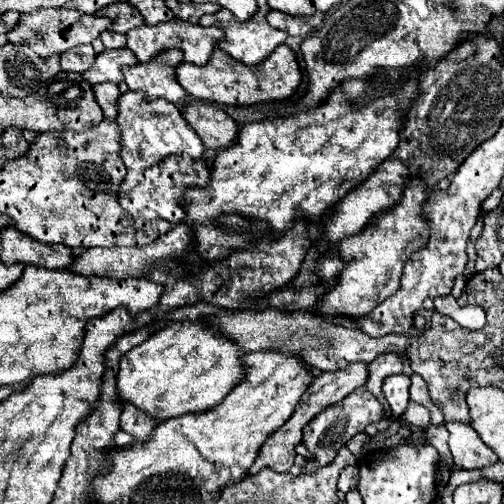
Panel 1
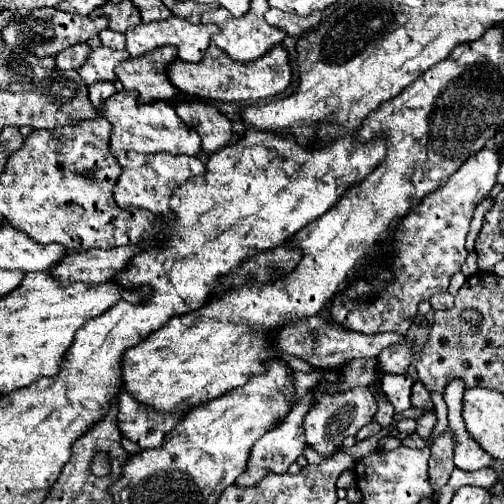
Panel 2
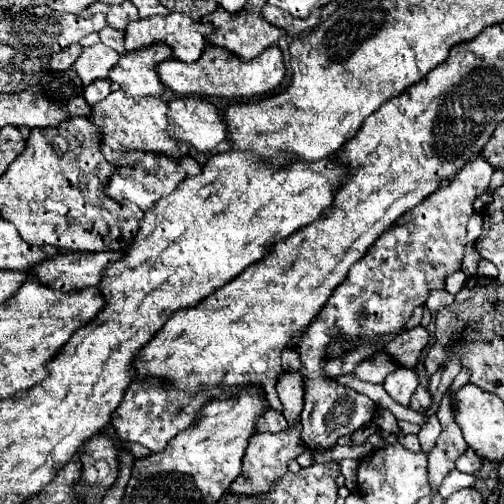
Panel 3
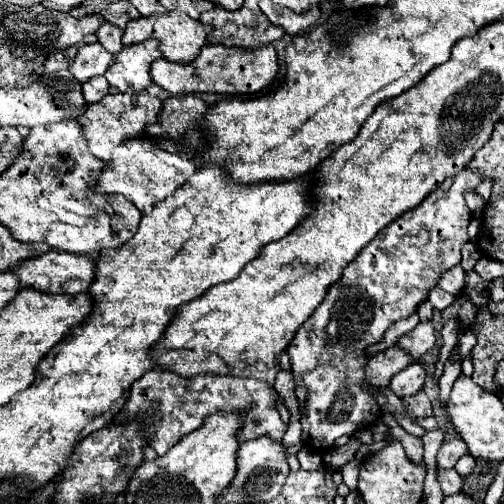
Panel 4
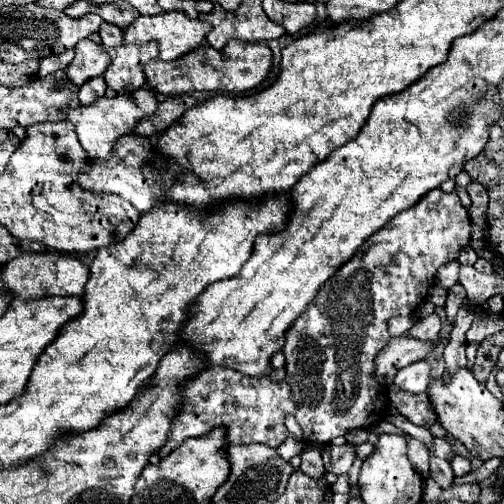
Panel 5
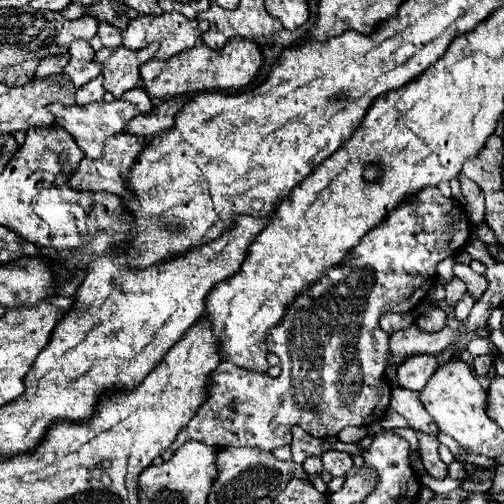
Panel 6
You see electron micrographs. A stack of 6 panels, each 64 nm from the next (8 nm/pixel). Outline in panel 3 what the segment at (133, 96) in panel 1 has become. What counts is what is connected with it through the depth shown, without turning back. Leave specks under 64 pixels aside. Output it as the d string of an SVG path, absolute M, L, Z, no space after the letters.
M118 90L118 92L112 92L108 98L104 98L100 104L94 104L90 118L104 132L104 158L108 162L114 162L116 166L126 166L124 156L134 152L140 152L140 154L156 152L156 154L180 158L180 156L186 156L190 150L188 144L176 142L168 134L168 128L172 124L168 122L168 104L162 98L148 96L148 100L134 100L126 96L122 90Z

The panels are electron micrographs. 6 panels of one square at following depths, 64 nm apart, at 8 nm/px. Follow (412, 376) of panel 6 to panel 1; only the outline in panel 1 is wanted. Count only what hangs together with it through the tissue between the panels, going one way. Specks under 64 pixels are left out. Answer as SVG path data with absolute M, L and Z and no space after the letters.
M392 374L384 380L382 392L384 392L386 402L390 404L392 414L402 414L406 410L408 400L410 400L408 384L410 384L410 378L404 374Z

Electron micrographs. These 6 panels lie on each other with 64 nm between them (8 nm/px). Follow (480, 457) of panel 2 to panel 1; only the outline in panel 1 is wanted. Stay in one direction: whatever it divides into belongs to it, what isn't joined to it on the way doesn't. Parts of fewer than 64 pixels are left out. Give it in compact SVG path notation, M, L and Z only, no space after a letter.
M450 422L446 424L450 432L450 452L454 456L456 468L464 470L476 470L484 468L488 464L498 462L498 456L476 436L474 428L470 424L462 422Z

